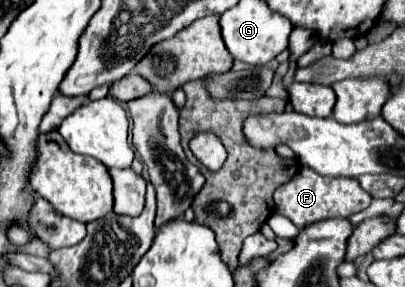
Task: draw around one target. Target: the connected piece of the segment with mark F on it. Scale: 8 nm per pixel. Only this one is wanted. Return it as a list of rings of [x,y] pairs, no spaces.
[[[309,167],[299,169],[299,173],[291,177],[291,181],[279,185],[275,189],[273,199],[275,199],[277,213],[287,217],[299,229],[303,229],[309,223],[329,219],[329,217],[349,217],[353,213],[359,213],[359,211],[367,209],[369,203],[371,203],[369,193],[365,193],[359,187],[357,179],[351,179],[351,177],[325,177],[325,175],[315,173]]]

